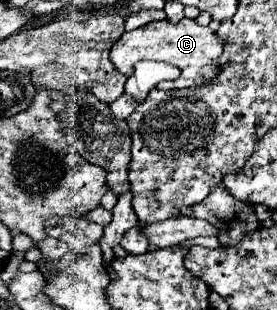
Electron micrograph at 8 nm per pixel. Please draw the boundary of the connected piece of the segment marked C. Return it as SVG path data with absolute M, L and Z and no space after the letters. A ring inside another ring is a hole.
M167 18L151 22L143 28L125 32L113 46L111 46L111 62L115 68L129 76L133 72L133 64L139 60L163 60L181 70L181 76L177 80L169 80L159 84L161 90L173 90L173 88L191 88L191 86L201 86L203 82L211 80L219 72L219 62L217 58L221 56L223 50L223 40L215 36L209 28L199 26L191 18L181 18L177 24L171 24Z

